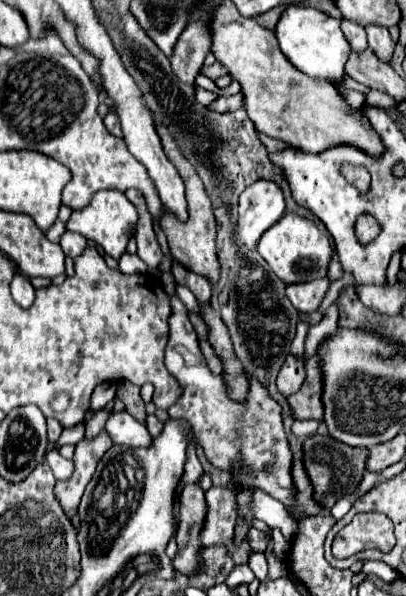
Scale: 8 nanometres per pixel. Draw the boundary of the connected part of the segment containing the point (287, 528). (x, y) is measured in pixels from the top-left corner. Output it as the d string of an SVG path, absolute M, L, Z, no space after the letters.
M254 488L250 508L252 508L254 518L266 522L270 528L280 528L286 540L290 540L294 536L298 524L292 518L288 518L286 506L280 504L278 500L274 500L272 496L266 496L266 492Z

